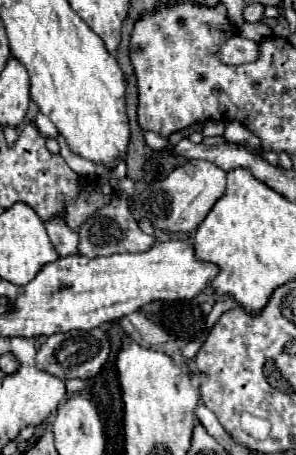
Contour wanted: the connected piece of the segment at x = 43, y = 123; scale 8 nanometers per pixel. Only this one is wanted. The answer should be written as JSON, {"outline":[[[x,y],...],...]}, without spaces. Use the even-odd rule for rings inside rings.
{"outline":[[[39,112],[39,114],[37,114],[37,120],[35,120],[35,124],[37,124],[39,132],[41,132],[45,138],[53,138],[53,140],[57,140],[59,132],[57,132],[55,124],[53,124],[53,122],[51,122],[47,116],[43,116],[43,114]]]}

